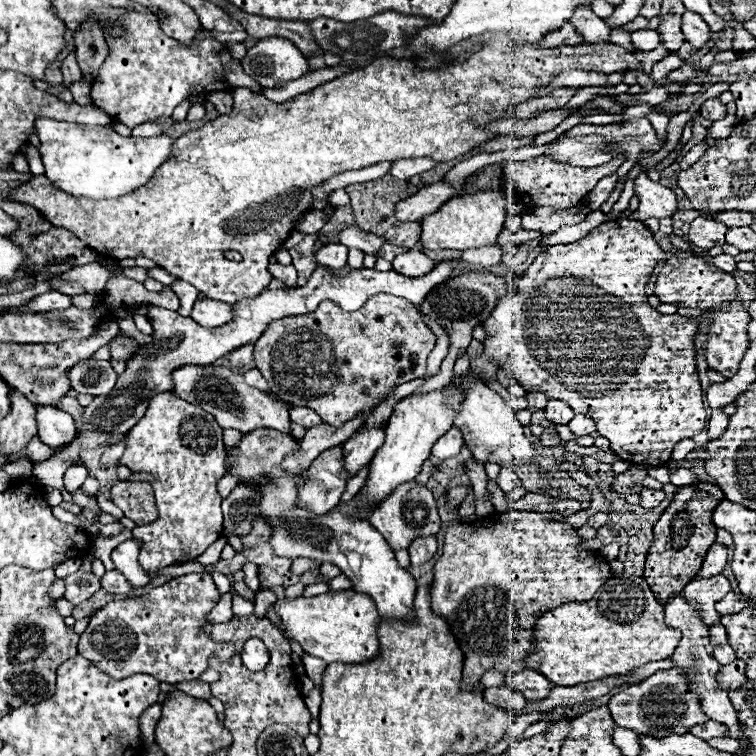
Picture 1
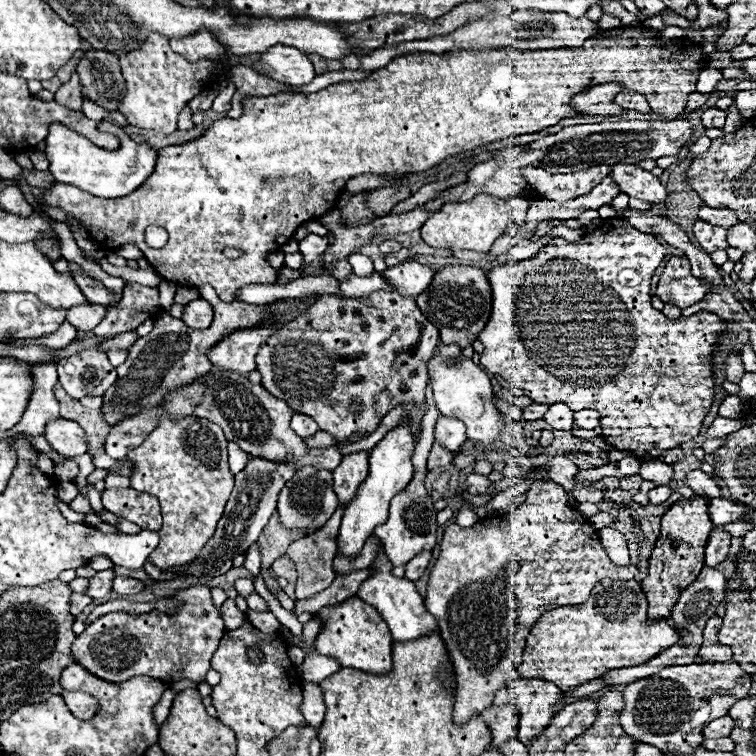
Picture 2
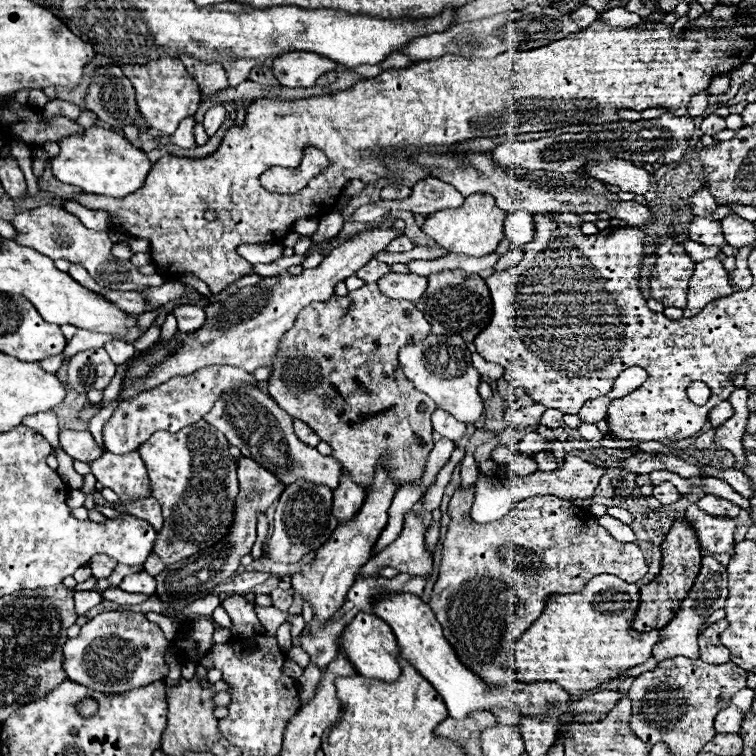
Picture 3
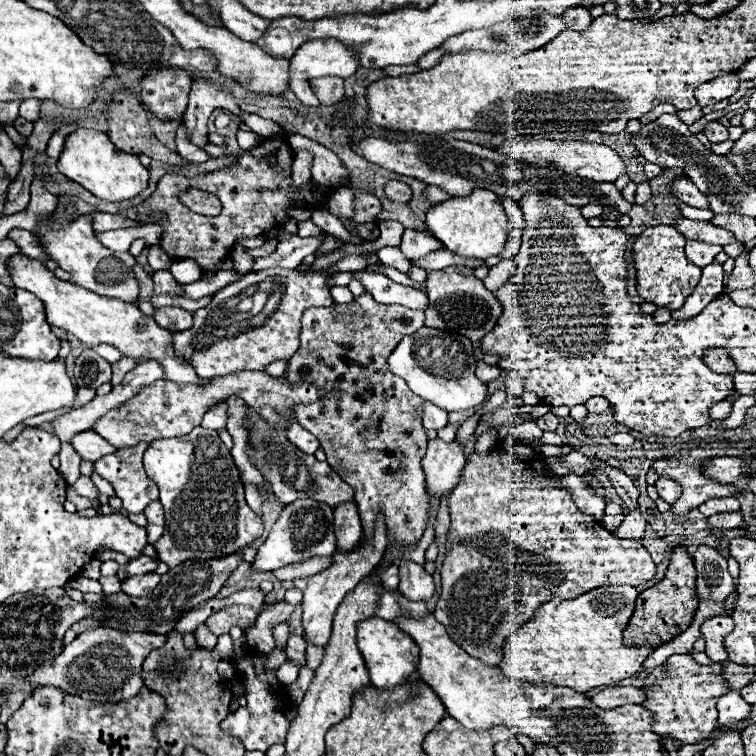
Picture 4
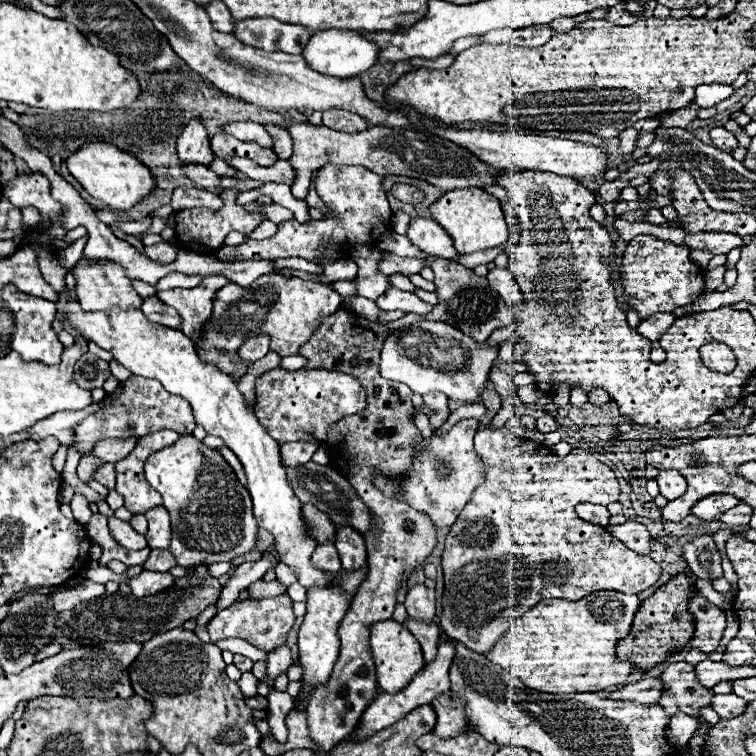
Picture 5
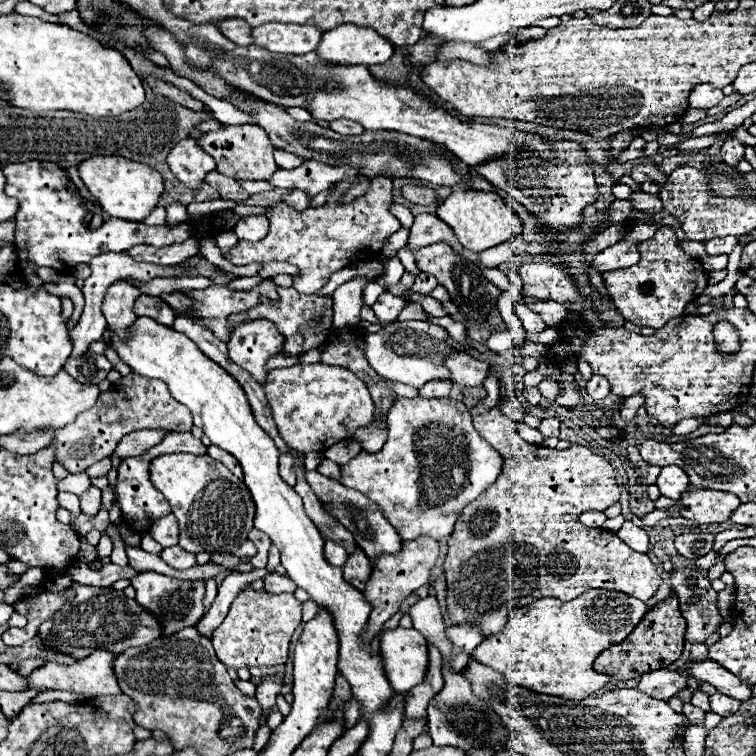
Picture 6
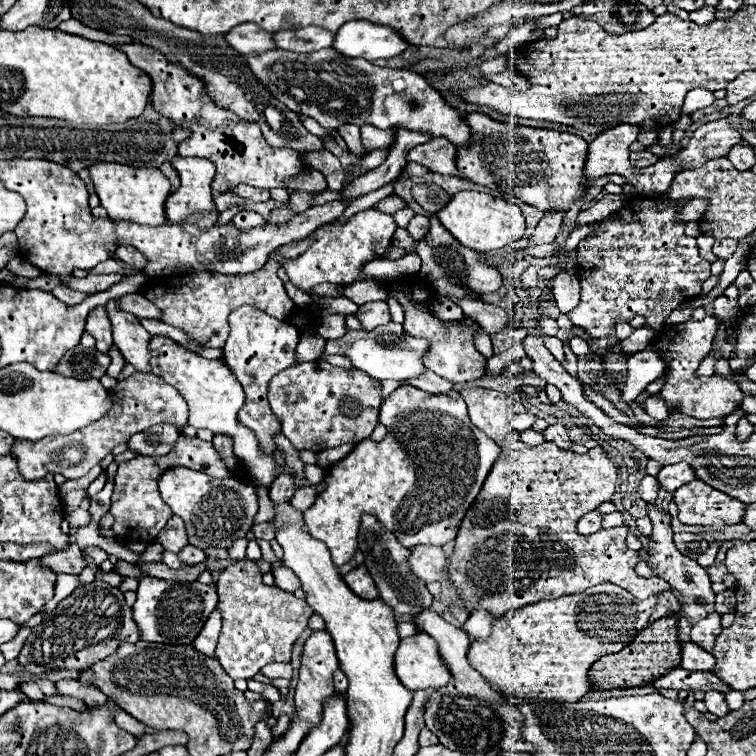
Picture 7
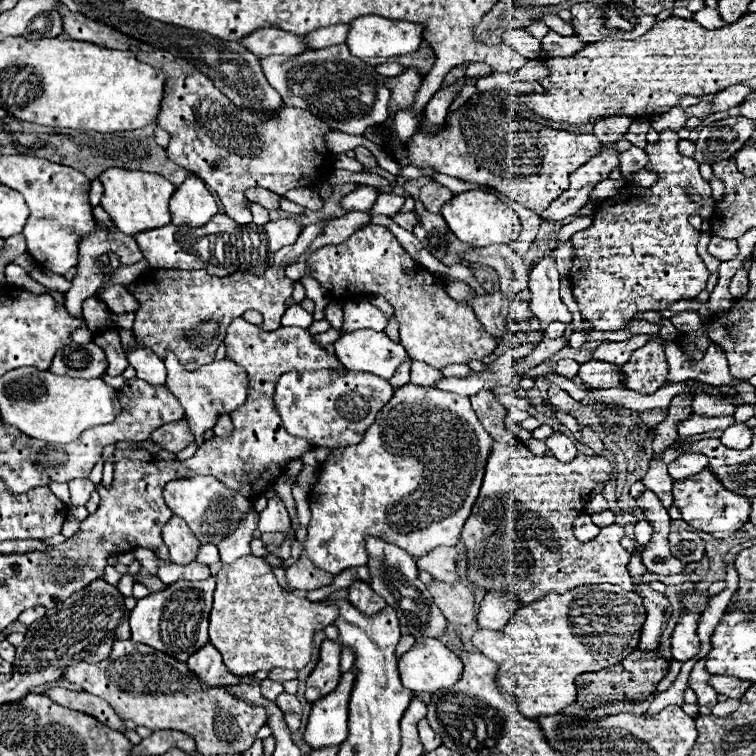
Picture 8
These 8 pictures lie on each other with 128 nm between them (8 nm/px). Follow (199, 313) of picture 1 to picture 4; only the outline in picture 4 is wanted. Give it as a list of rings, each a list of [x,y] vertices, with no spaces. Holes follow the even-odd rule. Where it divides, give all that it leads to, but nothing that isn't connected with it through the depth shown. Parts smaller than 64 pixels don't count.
[[[156,308],[154,320],[158,322],[158,326],[162,326],[170,332],[180,332],[180,330],[192,326],[192,314],[184,312],[182,308]]]

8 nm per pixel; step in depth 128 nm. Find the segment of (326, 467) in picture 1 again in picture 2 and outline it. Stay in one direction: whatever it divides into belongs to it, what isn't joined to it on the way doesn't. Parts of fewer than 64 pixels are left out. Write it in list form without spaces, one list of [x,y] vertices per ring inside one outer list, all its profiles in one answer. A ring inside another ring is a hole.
[[[316,468],[298,470],[292,476],[292,480],[286,482],[286,486],[282,488],[282,492],[278,496],[280,524],[298,534],[302,534],[302,532],[314,534],[316,530],[320,530],[330,520],[330,516],[334,514],[336,508],[338,508],[338,500],[332,490],[332,474],[326,470],[316,470]]]

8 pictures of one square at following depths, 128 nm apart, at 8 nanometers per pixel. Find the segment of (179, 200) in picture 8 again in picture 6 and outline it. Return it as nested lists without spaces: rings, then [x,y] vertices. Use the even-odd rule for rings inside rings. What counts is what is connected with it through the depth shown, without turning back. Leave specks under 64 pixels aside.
[[[192,136],[180,140],[180,144],[176,144],[176,148],[172,148],[172,152],[168,154],[166,162],[174,176],[190,190],[198,190],[204,184],[206,174],[216,170],[216,162],[212,160],[212,156],[202,152],[196,146],[196,138]],[[172,202],[166,206],[166,214],[168,214],[168,226],[176,226],[178,222],[186,220],[186,206],[182,206],[180,202]]]

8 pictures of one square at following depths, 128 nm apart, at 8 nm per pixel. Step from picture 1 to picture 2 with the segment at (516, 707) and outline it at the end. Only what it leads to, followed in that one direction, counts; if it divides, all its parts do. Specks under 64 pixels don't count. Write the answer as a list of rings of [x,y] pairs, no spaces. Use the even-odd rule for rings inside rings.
[[[508,704],[502,708],[490,706],[486,708],[482,718],[490,728],[490,736],[492,736],[488,752],[502,752],[502,746],[516,734],[516,728],[518,728],[520,718],[516,714],[516,706],[514,704]]]

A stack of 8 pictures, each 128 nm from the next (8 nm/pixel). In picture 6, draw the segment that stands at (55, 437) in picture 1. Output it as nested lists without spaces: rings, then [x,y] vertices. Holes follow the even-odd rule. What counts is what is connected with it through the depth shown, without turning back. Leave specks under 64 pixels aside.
[[[138,430],[138,432],[132,432],[132,434],[124,436],[124,440],[120,440],[114,454],[120,456],[122,460],[132,458],[132,456],[142,456],[152,446],[158,446],[164,440],[166,434],[168,434],[166,430]]]

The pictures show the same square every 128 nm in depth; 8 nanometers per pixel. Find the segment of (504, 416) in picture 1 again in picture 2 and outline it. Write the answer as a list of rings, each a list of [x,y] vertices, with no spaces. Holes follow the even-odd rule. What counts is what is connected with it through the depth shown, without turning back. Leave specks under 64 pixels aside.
[[[438,344],[434,356],[426,362],[426,368],[434,392],[434,402],[440,414],[462,420],[468,428],[468,440],[472,442],[488,446],[492,444],[492,440],[500,440],[504,424],[498,416],[498,410],[492,404],[490,378],[470,358],[462,356],[462,348],[458,344]]]

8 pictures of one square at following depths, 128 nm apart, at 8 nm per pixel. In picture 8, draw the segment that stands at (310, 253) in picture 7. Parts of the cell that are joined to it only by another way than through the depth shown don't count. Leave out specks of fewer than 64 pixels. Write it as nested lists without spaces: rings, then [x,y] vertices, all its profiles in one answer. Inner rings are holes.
[[[368,224],[364,230],[354,232],[346,242],[338,246],[318,248],[306,264],[322,288],[334,298],[358,298],[368,294],[384,296],[396,310],[400,340],[412,360],[422,360],[434,368],[448,364],[466,364],[470,360],[482,360],[496,350],[496,342],[482,324],[476,320],[472,308],[464,302],[450,298],[446,282],[428,270],[424,270],[396,240],[386,226]]]

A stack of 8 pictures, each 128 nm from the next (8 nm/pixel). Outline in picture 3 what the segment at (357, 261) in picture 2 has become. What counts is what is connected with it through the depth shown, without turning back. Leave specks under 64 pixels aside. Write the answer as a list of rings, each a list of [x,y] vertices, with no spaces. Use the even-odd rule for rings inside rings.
[[[370,260],[364,268],[360,268],[354,276],[358,276],[360,280],[364,280],[364,282],[376,282],[380,276],[384,276],[384,274],[388,274],[390,272],[390,266],[388,264],[384,264],[384,262],[378,262],[378,260]]]

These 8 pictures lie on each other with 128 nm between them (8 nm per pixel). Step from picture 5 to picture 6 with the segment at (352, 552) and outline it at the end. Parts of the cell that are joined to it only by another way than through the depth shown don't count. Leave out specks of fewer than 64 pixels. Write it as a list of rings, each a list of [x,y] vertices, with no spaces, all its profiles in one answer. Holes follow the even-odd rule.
[[[356,550],[348,562],[342,566],[344,570],[344,580],[348,584],[352,584],[356,590],[364,592],[366,588],[366,582],[370,580],[370,574],[372,574],[372,564],[368,560],[368,556],[364,556],[362,550]]]

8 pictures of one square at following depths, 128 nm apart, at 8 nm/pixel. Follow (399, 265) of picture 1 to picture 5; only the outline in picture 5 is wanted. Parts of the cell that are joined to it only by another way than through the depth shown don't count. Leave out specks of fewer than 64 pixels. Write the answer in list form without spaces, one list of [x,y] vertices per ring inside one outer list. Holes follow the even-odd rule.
[[[388,288],[378,300],[376,300],[380,310],[386,312],[394,312],[394,310],[402,310],[402,312],[412,312],[412,314],[428,314],[432,310],[430,304],[422,302],[416,294],[408,294],[402,292],[398,288]]]

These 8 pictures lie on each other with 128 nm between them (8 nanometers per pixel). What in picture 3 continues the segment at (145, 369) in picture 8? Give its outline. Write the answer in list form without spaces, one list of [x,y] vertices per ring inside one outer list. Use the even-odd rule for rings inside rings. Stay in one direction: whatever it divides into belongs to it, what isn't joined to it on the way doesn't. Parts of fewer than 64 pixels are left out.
[[[40,206],[36,210],[28,210],[18,214],[12,220],[14,228],[18,230],[16,242],[36,252],[52,258],[52,260],[68,260],[70,264],[82,266],[102,288],[106,290],[124,290],[124,292],[138,292],[150,286],[160,286],[164,280],[158,274],[144,276],[130,260],[118,260],[112,256],[110,248],[112,242],[108,240],[108,232],[96,232],[82,226],[82,222],[58,206]]]

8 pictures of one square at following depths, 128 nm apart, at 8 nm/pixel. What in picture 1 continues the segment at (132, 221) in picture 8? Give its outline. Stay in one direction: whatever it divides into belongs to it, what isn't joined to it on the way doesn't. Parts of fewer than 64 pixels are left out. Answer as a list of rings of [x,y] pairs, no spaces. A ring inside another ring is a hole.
[[[52,118],[36,120],[40,138],[40,154],[46,166],[46,176],[76,198],[118,198],[124,196],[152,178],[152,172],[168,160],[174,140],[168,136],[152,138],[124,138],[112,126],[94,128],[72,122],[56,122]]]

